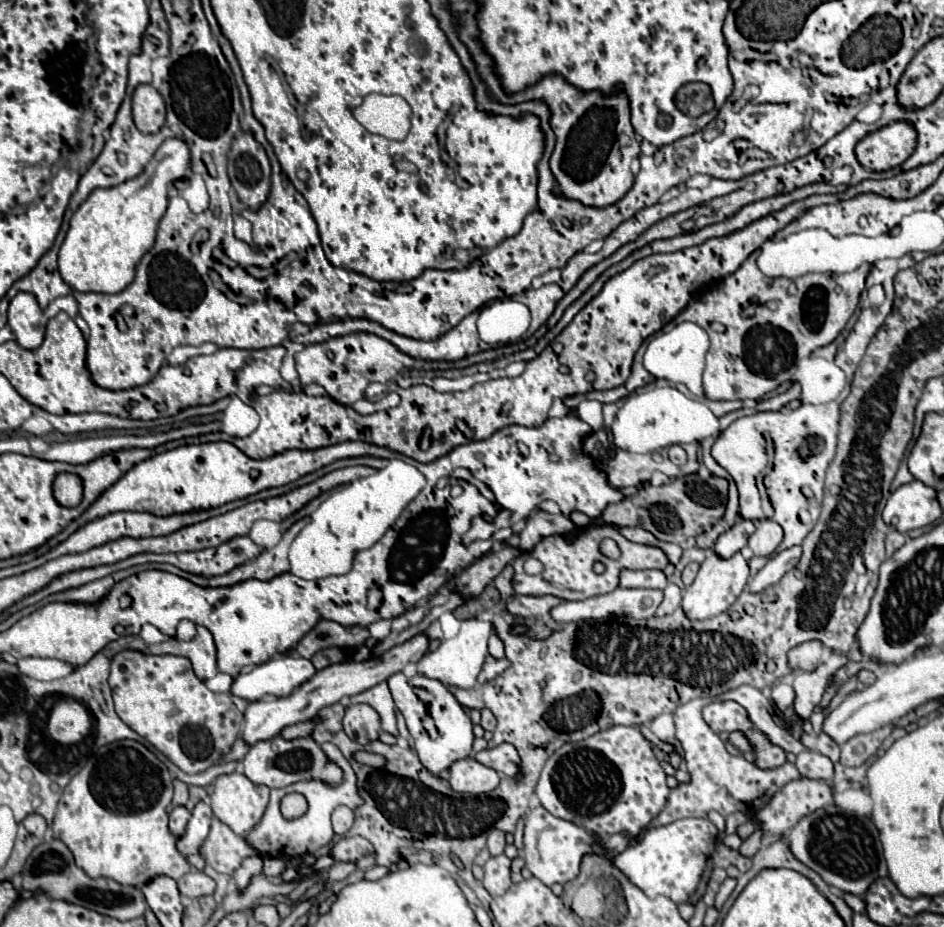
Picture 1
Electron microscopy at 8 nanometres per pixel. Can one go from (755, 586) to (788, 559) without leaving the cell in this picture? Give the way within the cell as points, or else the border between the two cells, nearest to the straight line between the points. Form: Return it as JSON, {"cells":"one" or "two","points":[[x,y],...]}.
{"cells":"one","points":[[771,569]]}

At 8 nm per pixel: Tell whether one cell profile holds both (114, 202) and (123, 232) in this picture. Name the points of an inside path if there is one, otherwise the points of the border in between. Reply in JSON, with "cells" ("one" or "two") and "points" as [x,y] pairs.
{"cells":"one","points":[[114,227]]}

